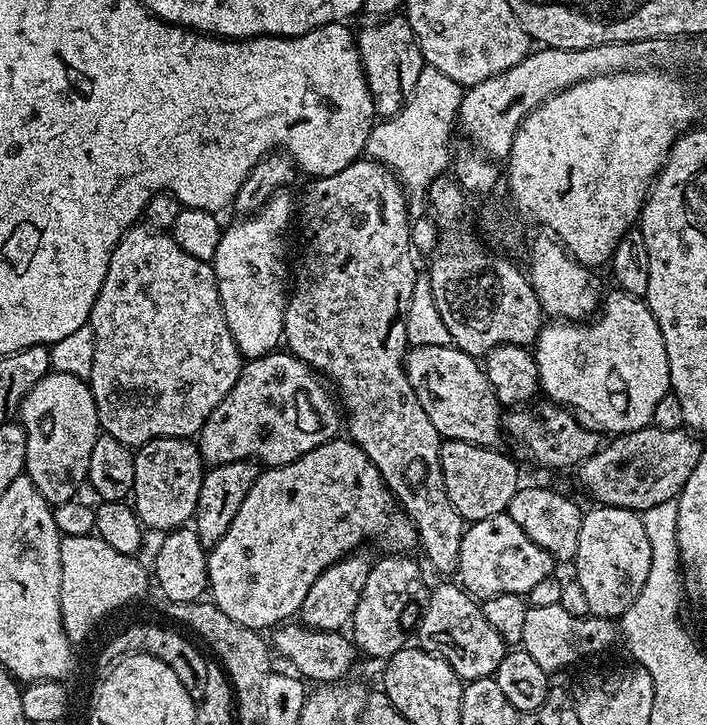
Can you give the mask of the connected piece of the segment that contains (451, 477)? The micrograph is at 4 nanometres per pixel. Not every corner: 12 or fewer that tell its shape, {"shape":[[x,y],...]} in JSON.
{"shape":[[440,446],[442,478],[465,522],[508,511],[520,472],[495,447]]}

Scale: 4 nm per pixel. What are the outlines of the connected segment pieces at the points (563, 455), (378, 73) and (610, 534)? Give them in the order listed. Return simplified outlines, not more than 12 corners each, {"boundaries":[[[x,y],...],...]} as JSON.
{"boundaries":[[[569,409],[512,410],[506,432],[548,468],[581,465],[599,432]],[[407,16],[358,32],[380,118],[397,116],[425,68]],[[587,509],[574,578],[589,613],[623,616],[650,574],[641,513]]]}

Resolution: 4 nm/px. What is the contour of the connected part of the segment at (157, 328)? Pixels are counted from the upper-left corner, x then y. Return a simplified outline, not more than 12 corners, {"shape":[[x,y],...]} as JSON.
{"shape":[[133,226],[92,307],[100,431],[195,437],[240,377],[211,263]]}

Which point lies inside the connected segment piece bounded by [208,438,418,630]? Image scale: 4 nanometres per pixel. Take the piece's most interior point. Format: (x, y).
(339, 500)

